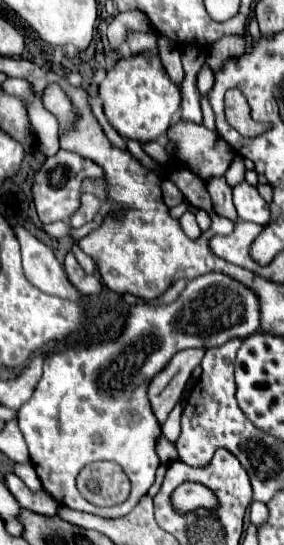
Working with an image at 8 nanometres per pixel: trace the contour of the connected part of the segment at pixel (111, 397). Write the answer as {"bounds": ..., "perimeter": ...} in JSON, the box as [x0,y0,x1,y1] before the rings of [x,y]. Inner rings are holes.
{"bounds":[18,272,260,518],"perimeter":[[[208,272],[204,276],[192,278],[180,296],[172,304],[134,304],[128,308],[128,318],[122,334],[112,342],[93,342],[92,346],[74,346],[44,358],[44,374],[38,382],[32,398],[18,410],[18,426],[28,444],[32,466],[44,486],[44,490],[58,500],[60,506],[72,510],[96,514],[102,518],[122,518],[140,502],[154,482],[154,472],[160,464],[156,454],[156,444],[160,438],[160,424],[150,408],[148,384],[150,380],[168,364],[168,360],[186,348],[214,348],[230,338],[246,338],[260,328],[260,302],[254,290],[240,284],[238,280]],[[98,460],[112,460],[124,468],[130,476],[132,492],[126,500],[126,508],[114,508],[114,512],[102,512],[88,504],[76,490],[78,472]]]}

